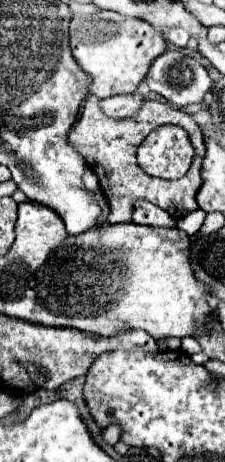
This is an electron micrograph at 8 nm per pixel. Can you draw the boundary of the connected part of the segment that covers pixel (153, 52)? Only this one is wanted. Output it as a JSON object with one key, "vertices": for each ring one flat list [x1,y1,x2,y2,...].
{"vertices":[[73,17,71,19,69,35,71,35,73,57,77,59,79,67,89,73,89,77,93,81,89,91,95,97,99,97,99,99,113,97,113,95,129,95,129,93,133,93,139,87,139,83,145,79,145,73,149,71,149,65,165,51,165,41,163,41,161,33,155,31,147,21,135,19,135,17,127,17,121,23,105,21,105,19,95,19,95,17]]}

